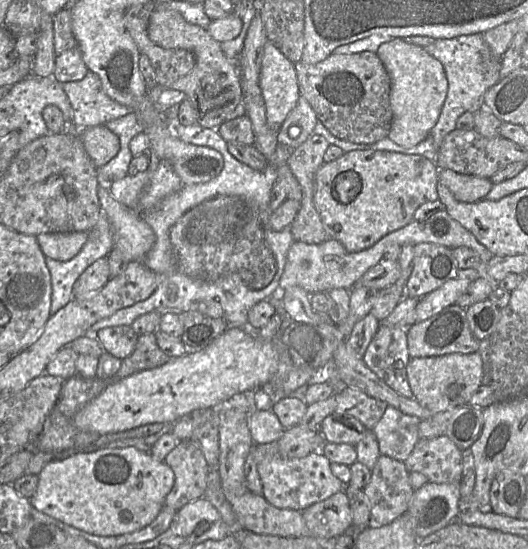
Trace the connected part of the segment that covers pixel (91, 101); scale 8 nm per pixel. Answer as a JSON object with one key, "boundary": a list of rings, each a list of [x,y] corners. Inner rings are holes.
{"boundary":[[[89,71],[79,81],[63,83],[62,88],[74,111],[73,125],[82,131],[105,125],[131,112],[106,94],[99,76],[93,72]]]}

